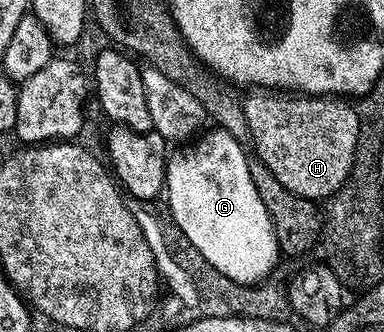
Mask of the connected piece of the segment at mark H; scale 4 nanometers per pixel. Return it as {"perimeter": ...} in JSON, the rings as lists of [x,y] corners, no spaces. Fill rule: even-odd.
{"perimeter":[[[252,90],[249,93],[242,101],[252,135],[252,147],[258,158],[270,168],[286,190],[304,199],[320,202],[335,196],[336,191],[348,181],[355,161],[355,148],[359,140],[357,109],[348,105],[351,103],[347,99],[335,95],[281,94],[276,90]]]}

